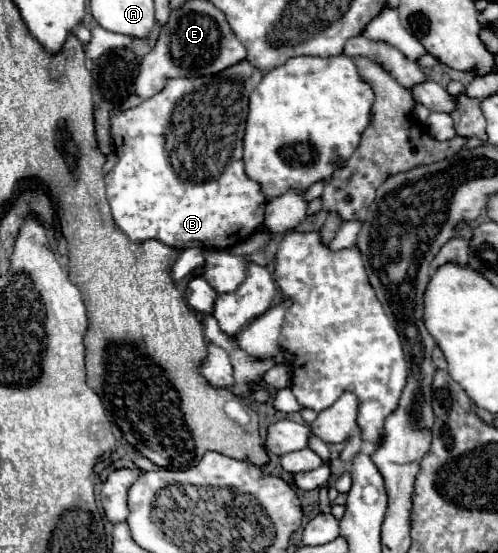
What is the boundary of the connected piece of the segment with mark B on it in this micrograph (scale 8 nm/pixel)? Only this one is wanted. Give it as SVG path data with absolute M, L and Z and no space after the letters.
M244 59L234 63L234 67L228 67L226 71L220 71L218 75L206 75L206 77L194 77L194 79L170 79L170 83L166 83L166 87L158 95L144 99L138 107L132 107L112 117L112 139L114 139L114 151L118 155L118 163L106 175L106 195L108 195L108 203L116 225L128 235L130 241L158 239L174 249L186 249L190 245L228 249L248 239L256 231L256 227L262 225L264 205L268 199L260 193L260 187L246 177L244 161L242 161L242 139L244 139L244 127L248 117L248 99L250 99L250 93L256 89L256 85L262 81L262 77L264 77L264 71L260 71L250 61Z

